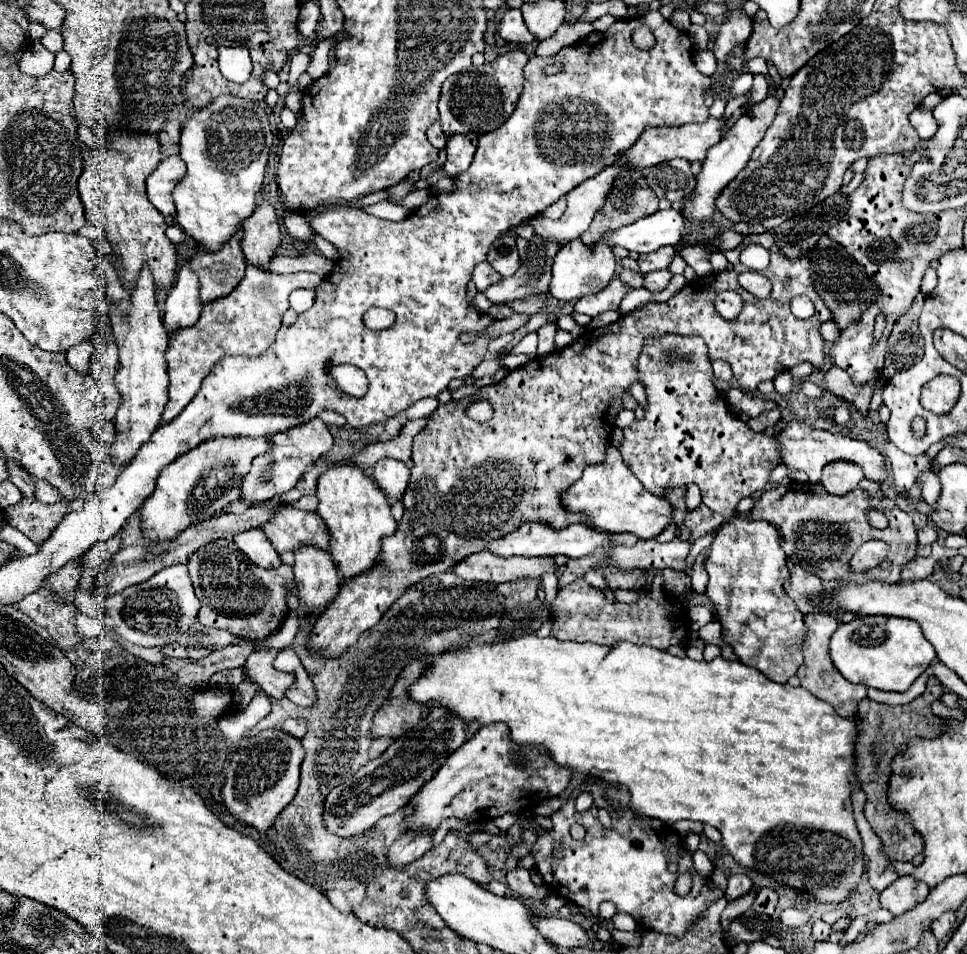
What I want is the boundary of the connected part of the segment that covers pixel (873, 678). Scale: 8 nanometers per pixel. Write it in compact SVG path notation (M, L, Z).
M860 616L838 626L830 640L830 656L840 674L850 682L874 686L878 690L896 690L896 686L902 686L902 692L906 692L936 660L936 650L924 638L920 626L908 618Z

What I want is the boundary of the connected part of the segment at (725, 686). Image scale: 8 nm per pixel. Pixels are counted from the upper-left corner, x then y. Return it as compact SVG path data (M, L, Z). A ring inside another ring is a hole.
M526 634L520 638L512 638L500 644L472 644L464 640L460 648L448 650L436 656L432 668L420 676L412 688L412 700L420 704L442 704L458 714L464 722L486 726L494 722L504 722L512 730L512 740L516 744L542 744L550 750L552 758L560 766L568 766L572 772L578 770L582 774L596 774L610 784L626 784L632 794L632 808L638 814L658 818L666 824L674 824L678 820L696 820L714 826L722 834L722 846L732 854L732 858L750 870L758 870L762 874L772 876L776 882L792 888L806 890L810 898L820 904L840 904L858 888L860 876L864 872L864 850L862 840L854 822L852 812L852 788L860 788L860 780L856 776L854 764L854 744L856 744L856 724L854 720L840 718L828 702L812 696L802 686L792 688L790 684L776 684L768 680L756 668L748 668L742 662L730 662L724 658L714 658L712 662L696 662L690 658L678 658L670 652L662 652L650 646L638 646L632 642L620 642L612 648L598 646L592 642L560 642L552 636L538 638L536 634Z

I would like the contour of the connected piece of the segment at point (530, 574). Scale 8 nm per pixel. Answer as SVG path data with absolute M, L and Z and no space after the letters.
M488 550L476 552L454 566L454 574L464 580L478 580L478 582L512 582L518 578L542 578L548 572L556 572L558 566L552 556L544 558L500 558Z

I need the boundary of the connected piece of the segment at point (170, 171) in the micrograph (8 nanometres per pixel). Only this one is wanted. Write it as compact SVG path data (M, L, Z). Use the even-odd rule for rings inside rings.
M168 156L148 176L148 180L146 180L148 200L162 214L174 216L176 208L174 208L174 200L172 200L172 190L184 178L184 174L186 174L186 164L182 162L182 158L180 156Z

